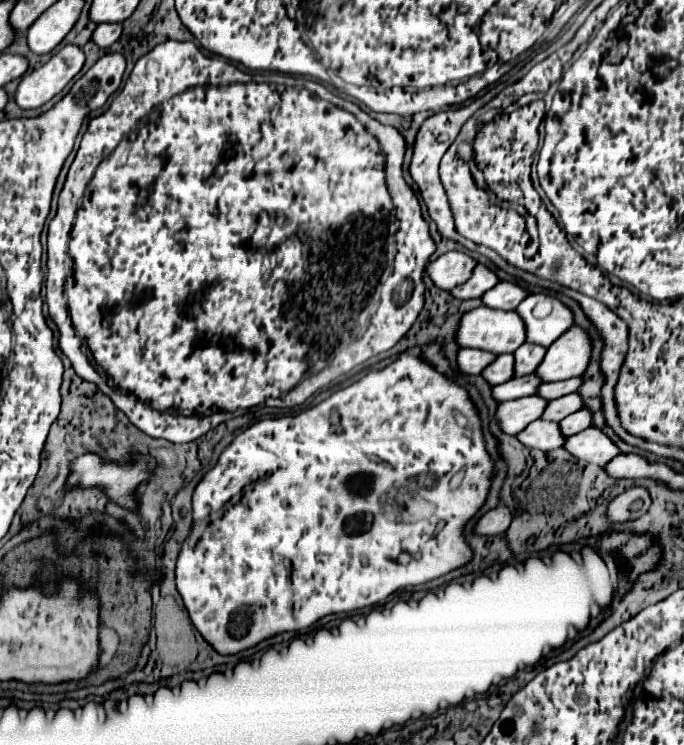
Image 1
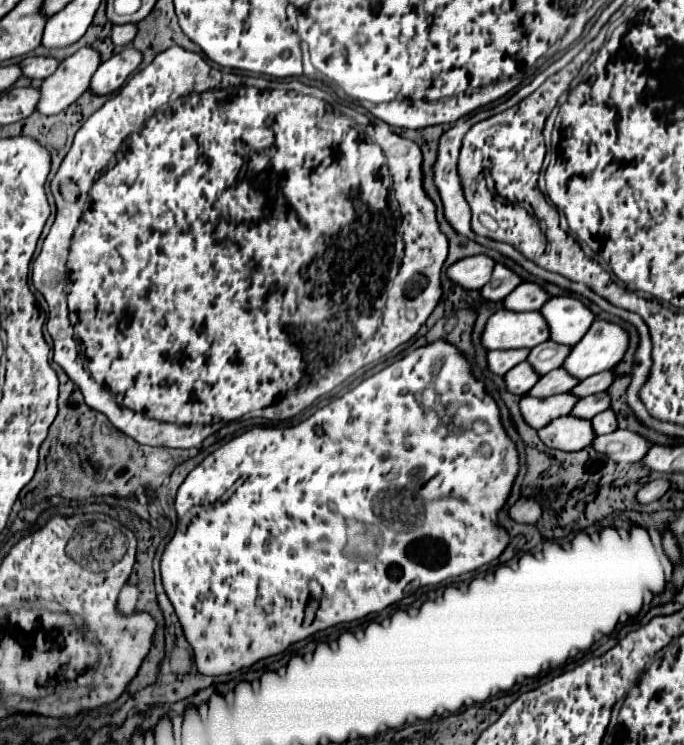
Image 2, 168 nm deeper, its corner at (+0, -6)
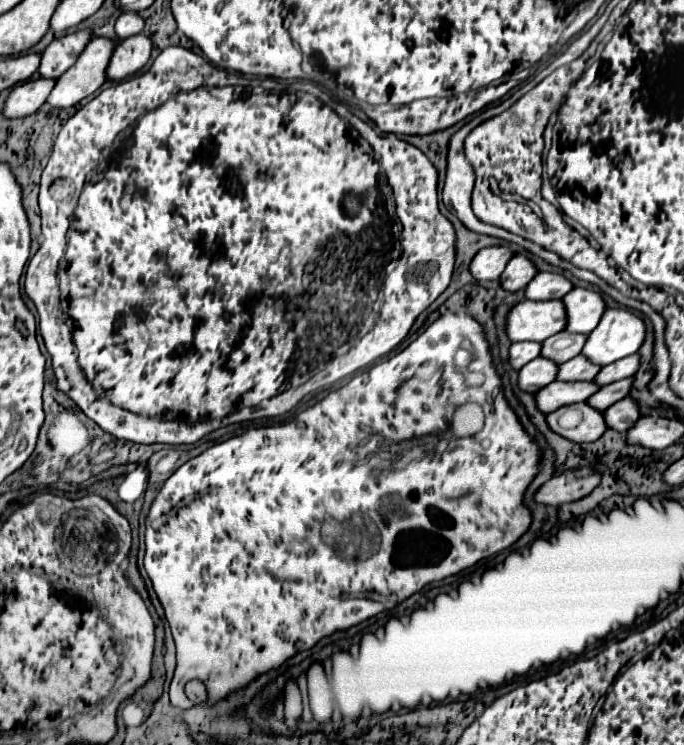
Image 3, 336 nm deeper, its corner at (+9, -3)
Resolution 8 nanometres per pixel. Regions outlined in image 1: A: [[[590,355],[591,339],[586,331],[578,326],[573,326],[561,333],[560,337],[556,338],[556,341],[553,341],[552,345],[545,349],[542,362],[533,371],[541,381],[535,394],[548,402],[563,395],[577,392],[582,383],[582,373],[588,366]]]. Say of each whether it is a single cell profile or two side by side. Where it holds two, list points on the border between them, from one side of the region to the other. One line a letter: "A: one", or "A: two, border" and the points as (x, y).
A: two, border (580, 377), (575, 376), (541, 383)

